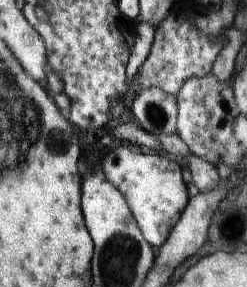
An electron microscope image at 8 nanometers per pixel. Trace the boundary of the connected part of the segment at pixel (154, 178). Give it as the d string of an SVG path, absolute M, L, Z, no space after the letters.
M118 143L113 151L102 156L101 168L106 179L126 198L138 229L154 247L154 255L158 255L158 247L166 241L170 230L179 222L190 198L182 179L183 166L165 153L146 151L138 147L135 149L134 145Z

